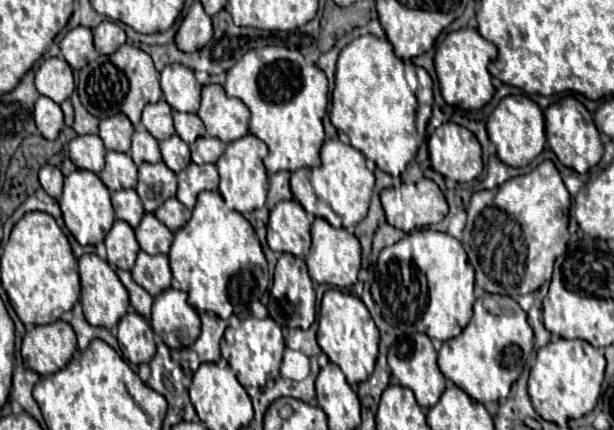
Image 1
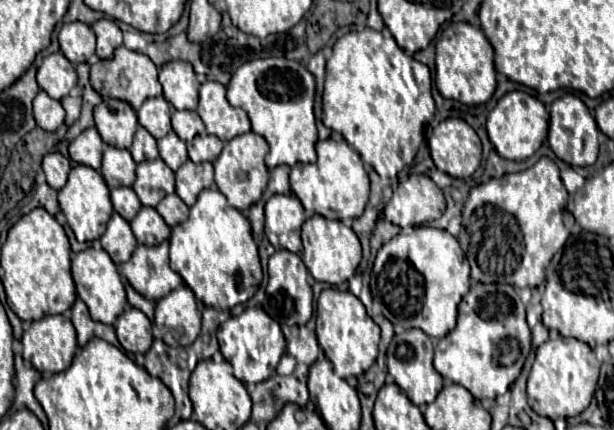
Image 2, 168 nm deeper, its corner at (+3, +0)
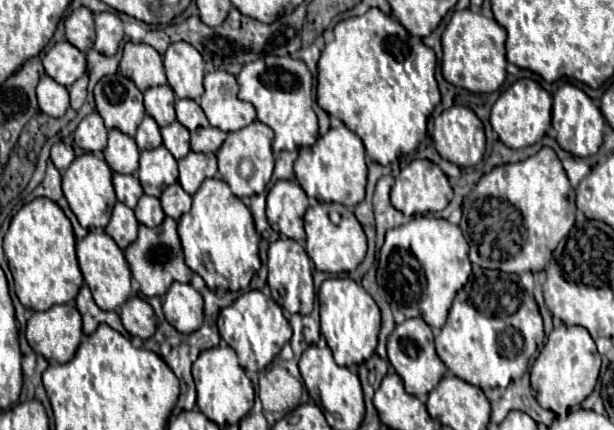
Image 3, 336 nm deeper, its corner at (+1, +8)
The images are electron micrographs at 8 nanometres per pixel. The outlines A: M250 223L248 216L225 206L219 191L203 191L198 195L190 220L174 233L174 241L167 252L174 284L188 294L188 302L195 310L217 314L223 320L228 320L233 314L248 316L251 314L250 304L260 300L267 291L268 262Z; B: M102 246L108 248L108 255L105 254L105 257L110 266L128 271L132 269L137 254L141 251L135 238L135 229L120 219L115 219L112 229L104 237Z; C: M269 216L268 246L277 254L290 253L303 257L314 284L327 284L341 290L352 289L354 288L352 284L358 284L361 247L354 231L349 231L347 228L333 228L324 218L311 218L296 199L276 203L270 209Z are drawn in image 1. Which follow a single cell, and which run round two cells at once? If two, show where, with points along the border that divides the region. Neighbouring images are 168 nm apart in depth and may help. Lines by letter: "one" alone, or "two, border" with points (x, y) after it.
A: one
B: one
C: two, border (312, 218), (310, 223), (310, 246), (304, 258)

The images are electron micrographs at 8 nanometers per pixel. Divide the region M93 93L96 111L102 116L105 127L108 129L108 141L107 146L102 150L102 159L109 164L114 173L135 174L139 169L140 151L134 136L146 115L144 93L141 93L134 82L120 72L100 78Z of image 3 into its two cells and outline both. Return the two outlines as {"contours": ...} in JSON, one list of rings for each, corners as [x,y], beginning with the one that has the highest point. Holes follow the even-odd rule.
{"contours":[[[[115,72],[111,76],[107,75],[100,78],[99,82],[95,85],[93,93],[96,111],[102,116],[105,127],[108,130],[118,128],[119,131],[134,137],[137,127],[146,115],[144,93],[141,93],[139,88],[135,87],[134,82],[120,74],[120,72]]],[[[118,128],[108,130],[107,146],[102,150],[101,157],[114,173],[135,174],[139,169],[140,151],[134,137]]]]}

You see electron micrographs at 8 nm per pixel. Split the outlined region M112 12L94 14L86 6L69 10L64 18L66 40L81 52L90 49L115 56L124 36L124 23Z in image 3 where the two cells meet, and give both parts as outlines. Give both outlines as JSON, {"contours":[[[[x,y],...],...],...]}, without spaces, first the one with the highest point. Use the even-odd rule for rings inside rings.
{"contours":[[[[86,6],[76,10],[69,10],[64,18],[66,40],[76,46],[81,52],[86,53],[94,49],[96,29],[94,13]]],[[[112,12],[94,14],[96,39],[94,50],[105,56],[115,56],[124,36],[124,23],[120,16]]]]}

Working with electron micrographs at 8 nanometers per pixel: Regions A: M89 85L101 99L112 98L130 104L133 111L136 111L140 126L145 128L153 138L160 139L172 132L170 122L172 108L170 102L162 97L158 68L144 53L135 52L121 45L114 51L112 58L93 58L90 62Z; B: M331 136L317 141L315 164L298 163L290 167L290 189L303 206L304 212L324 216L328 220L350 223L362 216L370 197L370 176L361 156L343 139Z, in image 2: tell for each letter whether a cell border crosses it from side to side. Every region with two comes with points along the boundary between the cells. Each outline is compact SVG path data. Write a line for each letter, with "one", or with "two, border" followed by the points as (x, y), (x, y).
A: two, border (161, 96), (149, 97), (136, 111)
B: one

